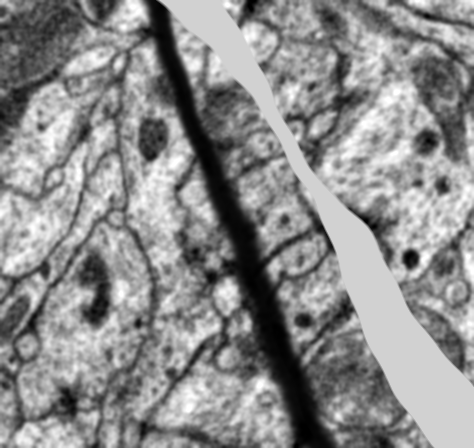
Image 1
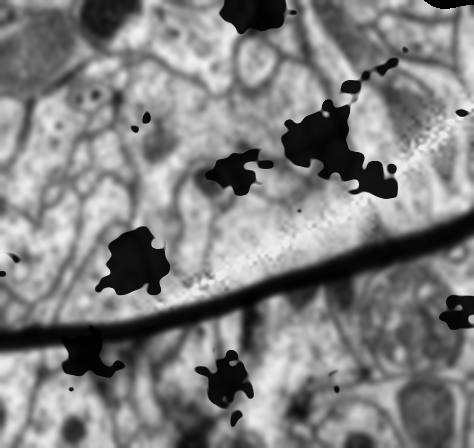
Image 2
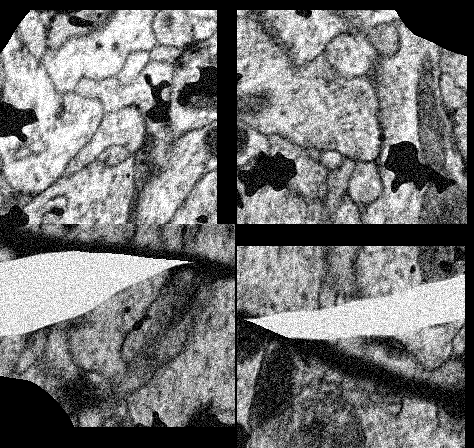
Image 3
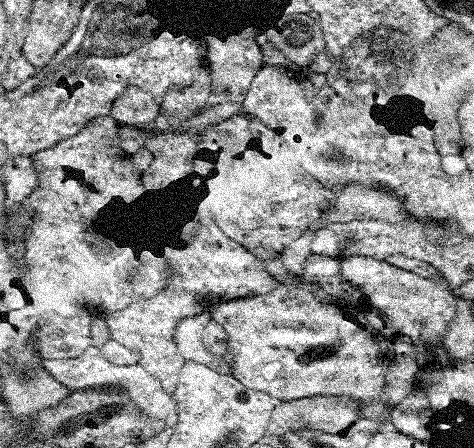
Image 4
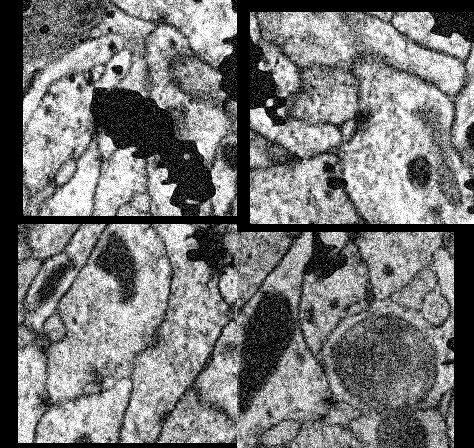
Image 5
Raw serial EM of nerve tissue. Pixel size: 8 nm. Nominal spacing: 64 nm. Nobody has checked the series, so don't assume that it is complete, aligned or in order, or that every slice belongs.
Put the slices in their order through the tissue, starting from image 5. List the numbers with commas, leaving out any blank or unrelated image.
5, 1, 2, 3, 4

